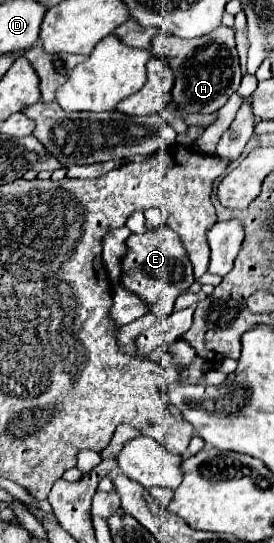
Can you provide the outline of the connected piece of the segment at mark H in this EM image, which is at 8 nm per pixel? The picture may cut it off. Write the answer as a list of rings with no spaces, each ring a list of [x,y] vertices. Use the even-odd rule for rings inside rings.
[[[218,27],[212,33],[196,39],[180,39],[174,35],[156,35],[150,53],[166,61],[174,71],[172,103],[186,113],[214,113],[232,93],[236,93],[242,73],[234,45],[234,29]]]

